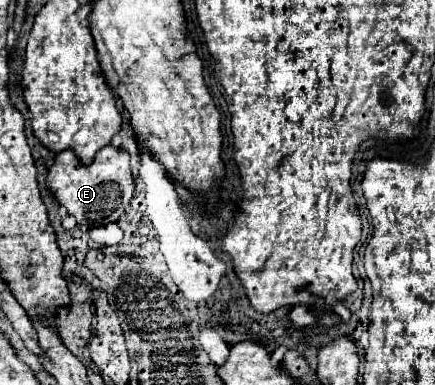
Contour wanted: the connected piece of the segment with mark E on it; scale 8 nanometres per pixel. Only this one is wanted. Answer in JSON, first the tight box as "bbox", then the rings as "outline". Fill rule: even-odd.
{"bbox":[47,145,135,229],"outline":[[[111,145],[103,147],[91,165],[83,165],[73,151],[61,151],[55,157],[47,173],[47,189],[55,197],[55,201],[67,209],[69,215],[75,217],[77,225],[83,229],[107,225],[119,221],[121,213],[129,205],[135,183],[129,167],[129,153],[123,149],[113,149]],[[111,199],[111,201],[107,201]],[[109,207],[109,211],[107,211]]]}

